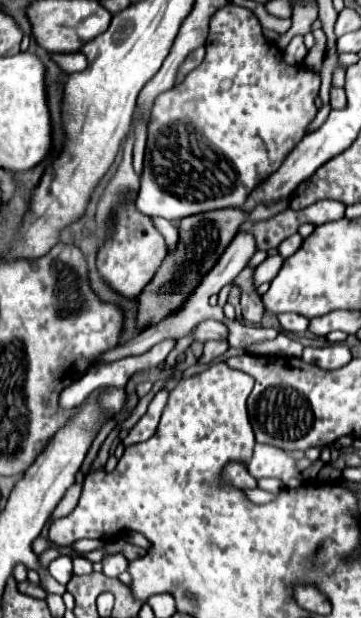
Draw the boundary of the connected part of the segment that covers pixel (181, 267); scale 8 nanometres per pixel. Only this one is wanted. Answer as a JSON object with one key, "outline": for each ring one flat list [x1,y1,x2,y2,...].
{"outline":[[280,200,272,206,258,206,252,214,244,214,240,208,228,208,228,210,212,210,196,216,188,216,180,220,180,242,174,252,168,252,166,260,162,262,160,270,152,278,152,282,142,290,140,294,140,312,138,312,138,324,140,326,152,326,164,318,164,314,170,314,172,310,178,310,180,304,188,298,188,294,194,290,194,286,200,282,200,276,208,274,208,270,218,262,220,254,226,250,228,242,236,236,242,222,252,220,264,220,272,214,278,214,280,210,288,208,288,200]]}

